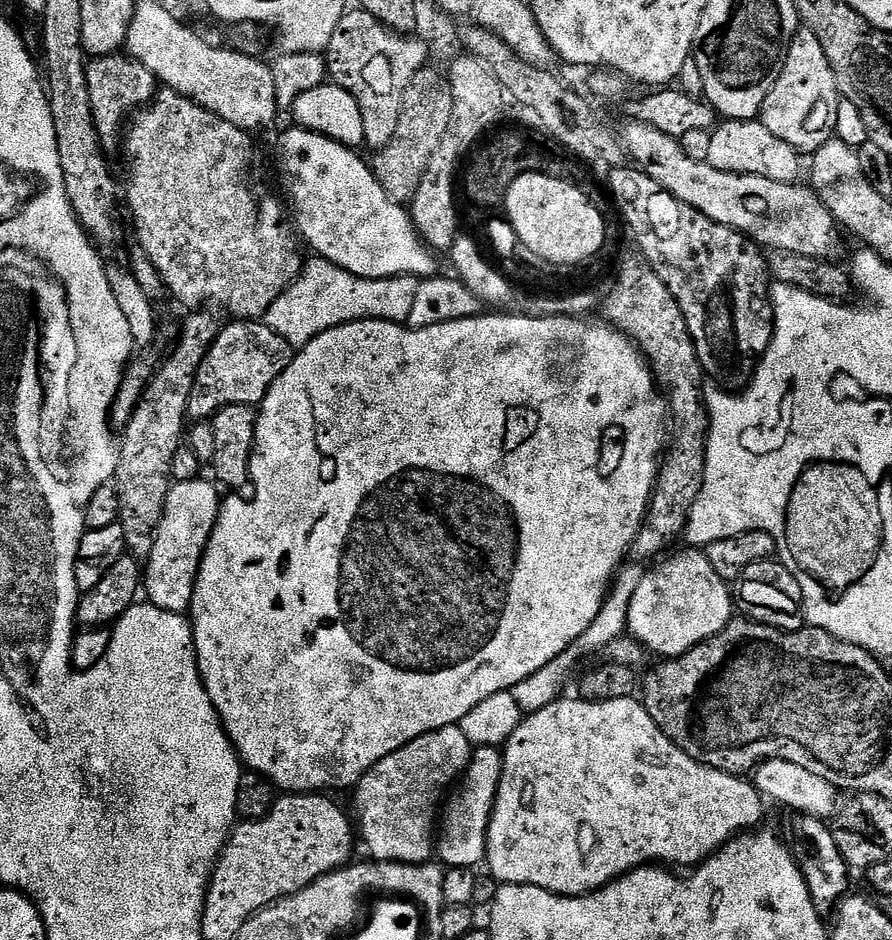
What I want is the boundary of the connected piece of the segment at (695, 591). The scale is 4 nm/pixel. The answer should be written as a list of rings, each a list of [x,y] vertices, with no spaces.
[[[688,550],[680,552],[669,560],[661,559],[657,568],[652,568],[636,584],[632,592],[632,601],[626,604],[626,632],[632,635],[640,644],[645,644],[652,652],[657,652],[660,658],[671,658],[688,652],[698,646],[706,638],[718,634],[734,619],[732,593],[729,585],[714,574],[714,568],[704,557],[703,551]]]

